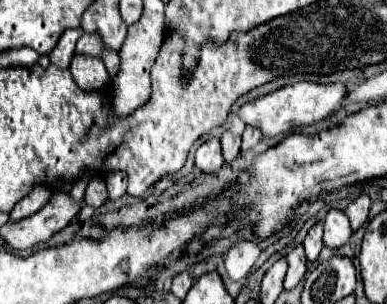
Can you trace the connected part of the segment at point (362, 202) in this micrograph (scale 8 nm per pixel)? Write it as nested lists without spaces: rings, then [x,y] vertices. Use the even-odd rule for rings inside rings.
[[[359,196],[357,200],[353,200],[353,202],[347,206],[345,214],[349,216],[349,222],[351,222],[351,228],[353,228],[353,230],[361,228],[361,226],[367,222],[369,206],[371,206],[369,196]]]

